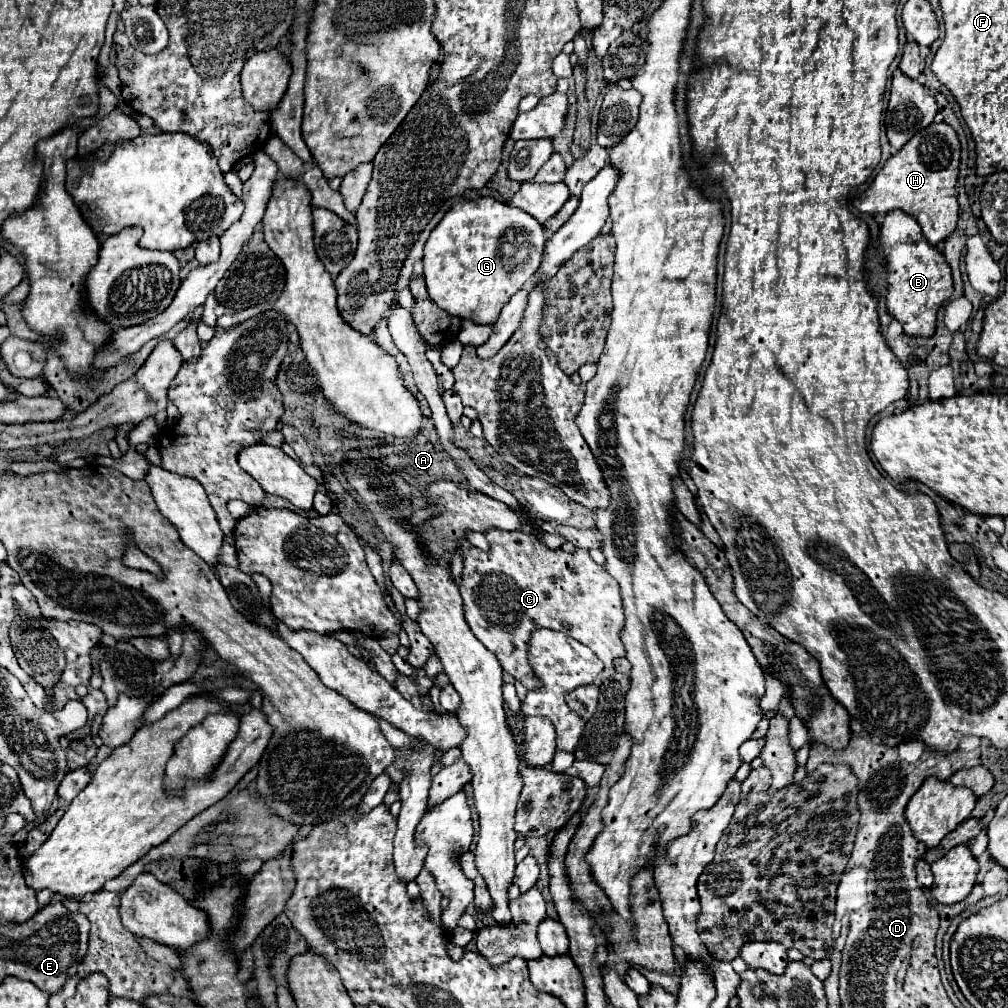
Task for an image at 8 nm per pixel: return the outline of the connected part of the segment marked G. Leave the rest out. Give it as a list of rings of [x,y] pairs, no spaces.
[[[493,196],[461,202],[447,210],[443,220],[433,228],[427,244],[425,244],[425,280],[427,292],[437,306],[453,316],[473,320],[477,324],[495,324],[501,308],[511,300],[511,294],[519,292],[523,284],[537,272],[541,264],[541,254],[545,246],[543,226],[529,216],[527,212],[507,206]]]

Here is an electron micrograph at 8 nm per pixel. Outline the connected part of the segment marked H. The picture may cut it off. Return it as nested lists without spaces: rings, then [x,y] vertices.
[[[933,122],[885,162],[869,188],[861,194],[859,210],[867,214],[887,214],[899,208],[919,222],[929,244],[935,246],[943,242],[955,230],[959,218],[959,202],[955,196],[959,158],[961,146],[955,130],[945,122]]]

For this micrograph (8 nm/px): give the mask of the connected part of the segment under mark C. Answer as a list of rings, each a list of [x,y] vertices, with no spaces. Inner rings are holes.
[[[489,530],[485,536],[491,548],[483,552],[473,546],[467,550],[463,562],[459,592],[463,596],[467,624],[485,648],[499,658],[503,670],[527,690],[539,686],[529,660],[523,658],[523,642],[529,642],[531,630],[551,628],[587,644],[603,660],[605,668],[595,682],[567,694],[567,706],[587,722],[597,708],[601,682],[615,672],[613,660],[625,656],[621,642],[625,616],[619,584],[587,550],[577,550],[575,554],[551,550],[543,542],[537,542],[535,536],[519,530]]]

